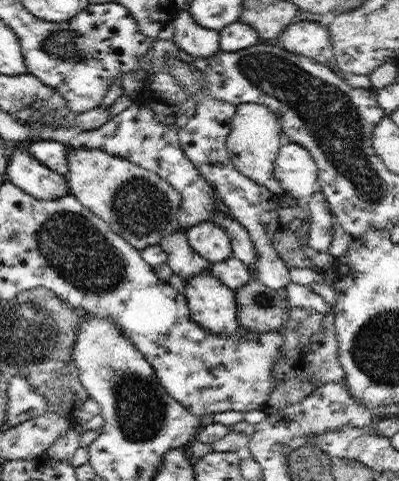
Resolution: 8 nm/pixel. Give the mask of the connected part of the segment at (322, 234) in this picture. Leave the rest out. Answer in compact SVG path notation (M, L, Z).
M322 192L315 193L308 202L310 210L310 233L304 244L318 250L326 251L331 244L334 233L335 217L330 204L324 200Z

